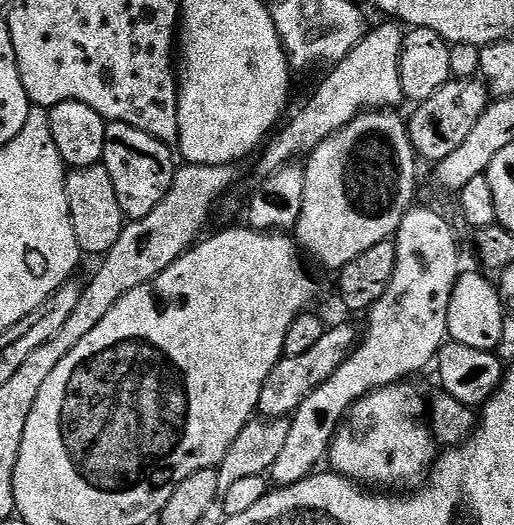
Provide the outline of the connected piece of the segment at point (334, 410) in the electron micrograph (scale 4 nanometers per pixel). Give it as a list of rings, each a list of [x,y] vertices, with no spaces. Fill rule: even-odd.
[[[413,206],[402,218],[400,228],[395,237],[396,265],[394,266],[394,278],[390,278],[390,286],[386,286],[386,294],[374,302],[374,306],[366,313],[368,325],[359,337],[358,343],[352,349],[352,353],[318,386],[292,413],[290,419],[290,434],[286,438],[284,449],[278,453],[278,462],[274,462],[270,473],[273,485],[285,488],[294,482],[302,482],[308,476],[313,475],[321,467],[320,459],[327,457],[332,440],[336,437],[341,424],[356,403],[364,396],[377,392],[379,388],[385,388],[391,384],[407,381],[415,372],[420,372],[424,367],[431,365],[440,352],[440,347],[448,340],[448,311],[450,310],[450,294],[456,285],[462,271],[460,265],[460,248],[456,245],[456,236],[448,225],[444,216],[439,216],[432,208],[419,208]]]

